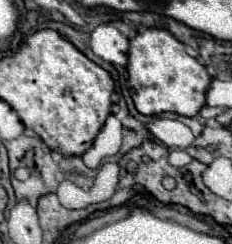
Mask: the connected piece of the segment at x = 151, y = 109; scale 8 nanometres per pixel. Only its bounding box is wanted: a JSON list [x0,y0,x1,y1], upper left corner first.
[127,29,211,117]

